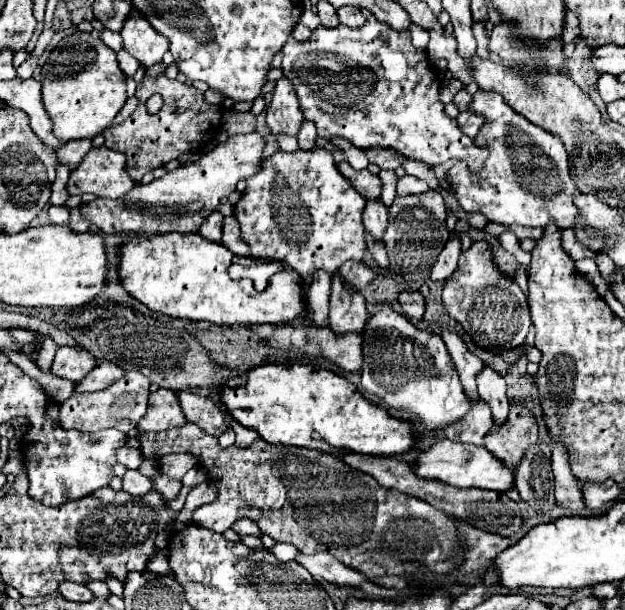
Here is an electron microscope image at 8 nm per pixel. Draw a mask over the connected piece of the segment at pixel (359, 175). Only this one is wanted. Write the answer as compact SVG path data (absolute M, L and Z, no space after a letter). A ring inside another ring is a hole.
M341 162L339 164L339 172L345 176L345 178L349 178L351 180L351 184L353 184L353 188L357 188L359 192L361 192L361 196L365 196L365 198L369 198L369 200L377 200L377 198L381 198L381 180L379 180L379 176L375 176L375 174L371 174L369 170L355 170L355 168L351 168L351 164L349 162Z

